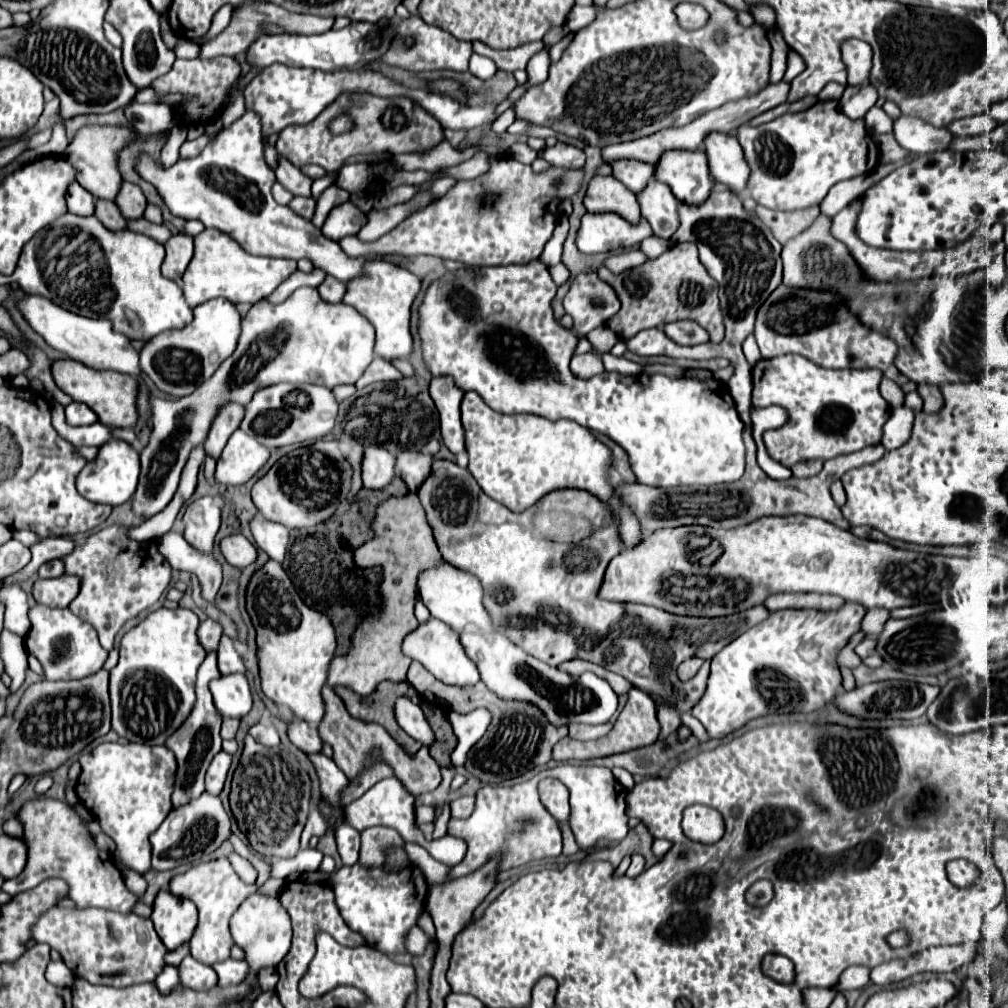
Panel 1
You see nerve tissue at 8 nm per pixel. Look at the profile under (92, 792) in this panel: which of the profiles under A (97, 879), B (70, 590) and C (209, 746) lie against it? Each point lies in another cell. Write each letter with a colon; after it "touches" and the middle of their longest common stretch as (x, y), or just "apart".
A: touches (87, 809)
B: apart
C: touches (174, 774)

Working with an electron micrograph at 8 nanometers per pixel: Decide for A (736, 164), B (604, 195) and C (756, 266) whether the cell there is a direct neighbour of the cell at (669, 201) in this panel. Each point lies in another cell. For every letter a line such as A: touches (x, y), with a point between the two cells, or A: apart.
A: apart
B: touches (638, 205)
C: touches (679, 220)

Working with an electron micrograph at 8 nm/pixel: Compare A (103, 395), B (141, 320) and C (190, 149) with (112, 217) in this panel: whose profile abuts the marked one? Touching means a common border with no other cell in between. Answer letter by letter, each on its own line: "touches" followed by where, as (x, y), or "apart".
A: apart
B: touches (105, 227)
C: apart

